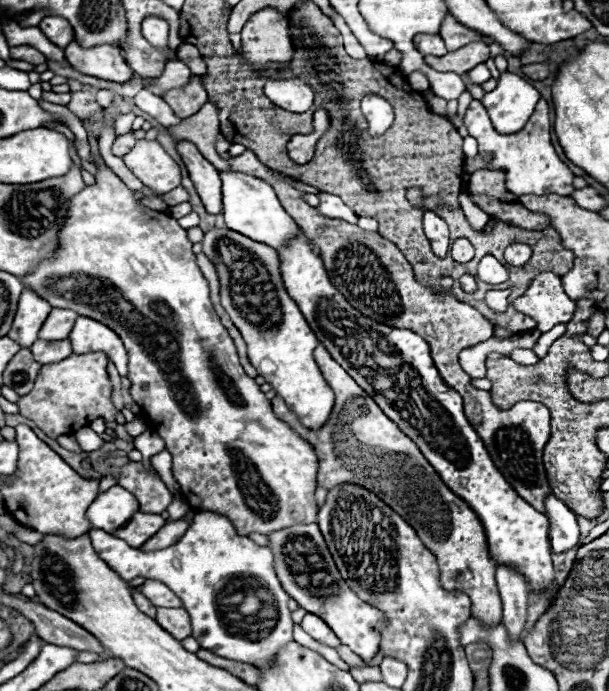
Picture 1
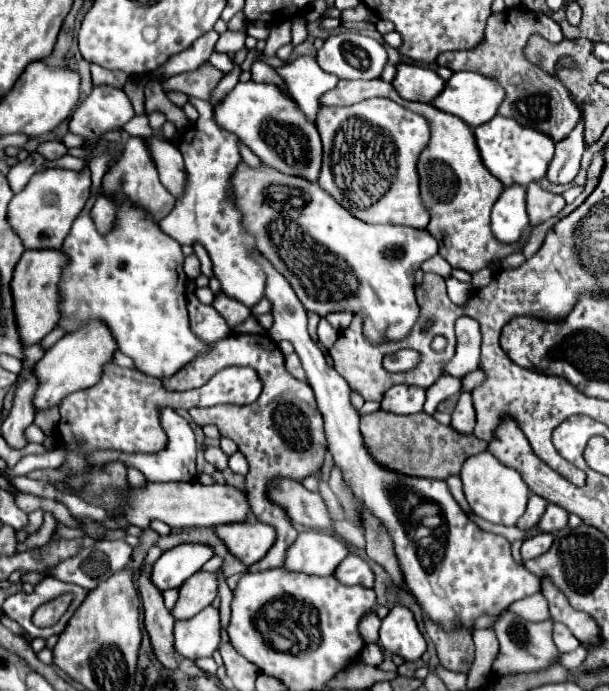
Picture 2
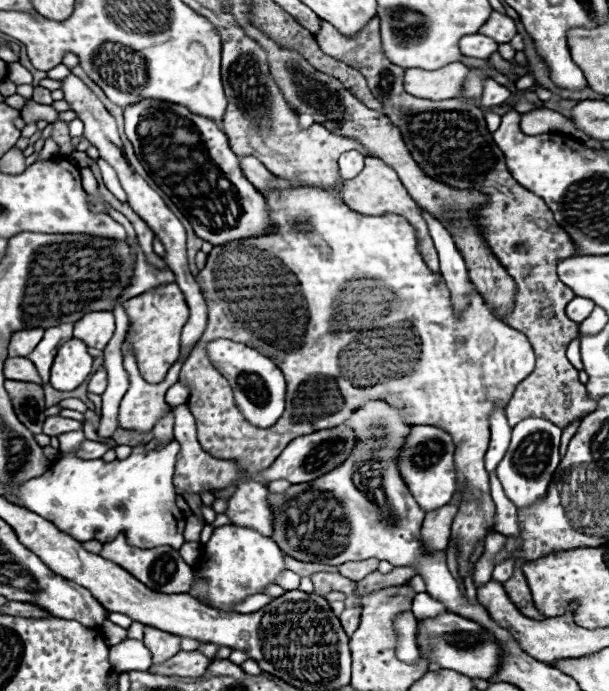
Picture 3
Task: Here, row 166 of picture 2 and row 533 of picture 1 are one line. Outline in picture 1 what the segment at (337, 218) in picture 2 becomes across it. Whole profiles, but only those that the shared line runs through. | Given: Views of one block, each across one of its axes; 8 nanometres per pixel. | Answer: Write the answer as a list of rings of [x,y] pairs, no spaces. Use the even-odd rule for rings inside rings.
[[[90,154],[90,162],[98,168],[98,172],[94,174],[96,182],[92,186],[86,186],[82,190],[82,194],[74,196],[74,202],[70,202],[70,214],[66,216],[64,228],[58,234],[58,250],[54,250],[52,258],[48,258],[46,262],[40,262],[36,266],[36,270],[32,270],[30,274],[26,274],[22,278],[24,286],[34,290],[40,298],[46,298],[46,302],[50,302],[52,308],[66,308],[66,310],[74,310],[86,318],[98,318],[98,322],[104,322],[122,338],[126,352],[128,352],[128,358],[130,358],[130,362],[128,362],[128,378],[132,382],[130,394],[142,406],[146,416],[152,420],[156,432],[164,438],[166,450],[172,454],[172,474],[174,474],[176,482],[180,484],[184,498],[188,500],[188,504],[194,510],[216,512],[216,514],[226,516],[232,522],[232,526],[236,528],[236,532],[242,536],[248,536],[252,532],[272,534],[272,532],[278,532],[282,528],[316,522],[318,510],[320,510],[316,500],[314,500],[318,458],[306,440],[302,440],[298,434],[294,434],[294,430],[286,422],[282,422],[274,416],[272,406],[266,400],[264,392],[260,392],[260,388],[254,384],[254,378],[248,378],[244,368],[240,366],[236,346],[234,346],[232,338],[228,336],[228,330],[220,324],[220,318],[216,316],[214,308],[210,306],[212,304],[210,302],[210,288],[208,288],[208,282],[196,264],[196,254],[192,252],[192,242],[188,240],[186,230],[180,228],[178,222],[174,218],[170,218],[168,214],[162,214],[158,210],[150,210],[150,208],[142,206],[140,198],[134,194],[134,190],[128,190],[126,184],[104,162],[96,160],[94,154]]]

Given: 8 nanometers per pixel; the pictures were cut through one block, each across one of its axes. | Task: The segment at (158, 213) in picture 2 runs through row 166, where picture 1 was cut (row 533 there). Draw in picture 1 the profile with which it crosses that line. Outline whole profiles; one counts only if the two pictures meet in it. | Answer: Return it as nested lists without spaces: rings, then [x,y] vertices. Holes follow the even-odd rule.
[[[136,512],[126,526],[122,526],[114,532],[114,536],[122,538],[124,542],[128,542],[134,548],[142,548],[144,542],[150,540],[164,526],[164,522],[166,520],[160,514]]]

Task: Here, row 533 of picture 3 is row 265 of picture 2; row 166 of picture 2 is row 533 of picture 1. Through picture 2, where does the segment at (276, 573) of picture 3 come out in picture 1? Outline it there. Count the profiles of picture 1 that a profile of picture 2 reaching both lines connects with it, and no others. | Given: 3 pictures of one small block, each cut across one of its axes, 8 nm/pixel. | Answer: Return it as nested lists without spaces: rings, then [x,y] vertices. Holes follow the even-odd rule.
[[[198,512],[186,534],[164,550],[144,552],[130,548],[124,540],[104,530],[90,532],[96,552],[124,580],[136,576],[158,578],[182,598],[192,622],[192,636],[204,650],[214,650],[222,658],[268,668],[276,652],[292,640],[292,618],[288,600],[276,570],[270,548],[238,536],[228,518],[214,512]]]

